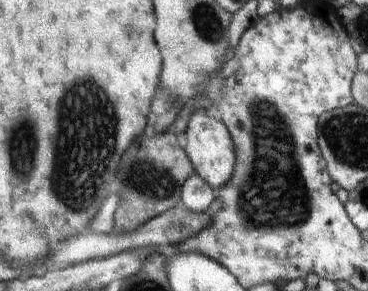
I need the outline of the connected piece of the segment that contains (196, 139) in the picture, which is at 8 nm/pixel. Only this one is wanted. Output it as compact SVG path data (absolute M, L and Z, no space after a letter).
M196 109L189 117L182 140L185 142L187 155L190 155L191 163L194 164L194 171L209 183L211 189L225 187L234 178L237 152L234 149L233 136L222 121L207 115L205 109Z

